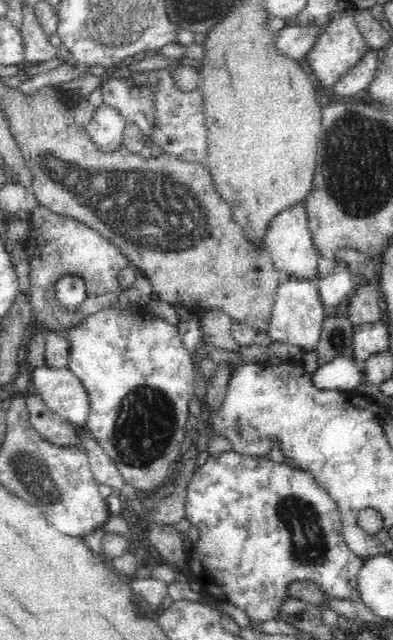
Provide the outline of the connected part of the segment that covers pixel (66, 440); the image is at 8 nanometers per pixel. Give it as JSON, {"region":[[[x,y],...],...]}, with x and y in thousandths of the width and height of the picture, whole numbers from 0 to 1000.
{"region":[[[74,611],[66,625],[74,642],[74,659],[81,667],[117,688],[148,698],[183,698],[198,692],[198,667],[163,658],[132,645],[112,625],[84,611]]]}

